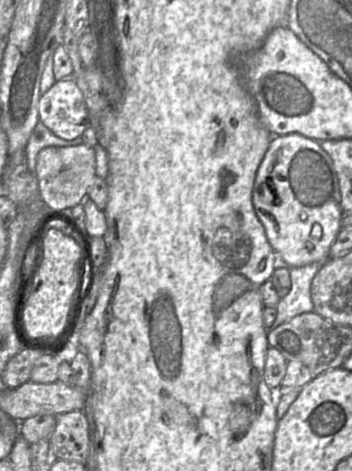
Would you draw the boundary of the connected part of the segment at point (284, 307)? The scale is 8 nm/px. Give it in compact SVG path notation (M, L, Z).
M313 262L300 267L290 268L291 289L280 298L276 306L277 316L271 328L275 328L301 313L313 312L311 283L323 263Z

